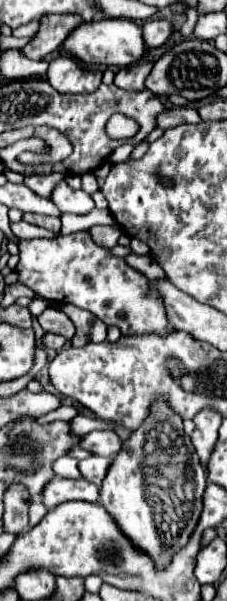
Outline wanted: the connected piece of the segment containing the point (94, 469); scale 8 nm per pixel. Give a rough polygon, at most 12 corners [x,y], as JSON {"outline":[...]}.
{"outline":[[92,455],[78,463],[86,481],[102,485],[112,459]]}

